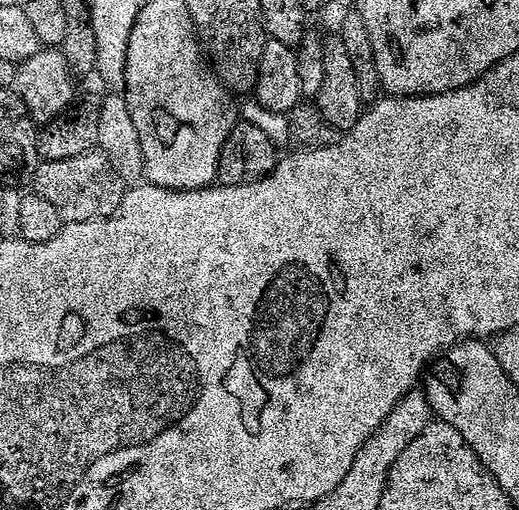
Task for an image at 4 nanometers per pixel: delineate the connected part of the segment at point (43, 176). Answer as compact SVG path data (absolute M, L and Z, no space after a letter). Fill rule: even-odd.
M94 149L67 161L47 159L38 163L31 187L39 197L44 197L51 205L55 205L55 209L59 209L59 217L70 224L93 223L97 219L109 219L117 214L125 200L127 183L119 177L119 173L115 173L105 152Z

